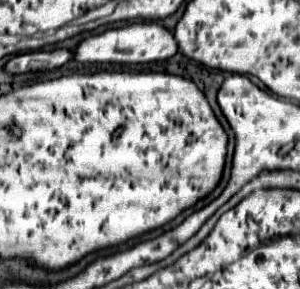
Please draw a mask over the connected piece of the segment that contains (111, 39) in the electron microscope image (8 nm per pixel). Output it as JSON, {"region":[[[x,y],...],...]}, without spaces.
{"region":[[[132,23],[124,27],[106,29],[104,33],[90,35],[74,49],[74,61],[78,63],[150,63],[172,57],[178,45],[168,29],[156,23]]]}

